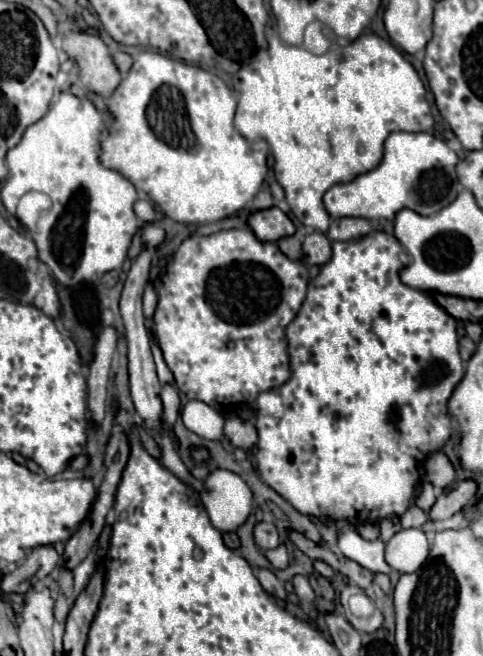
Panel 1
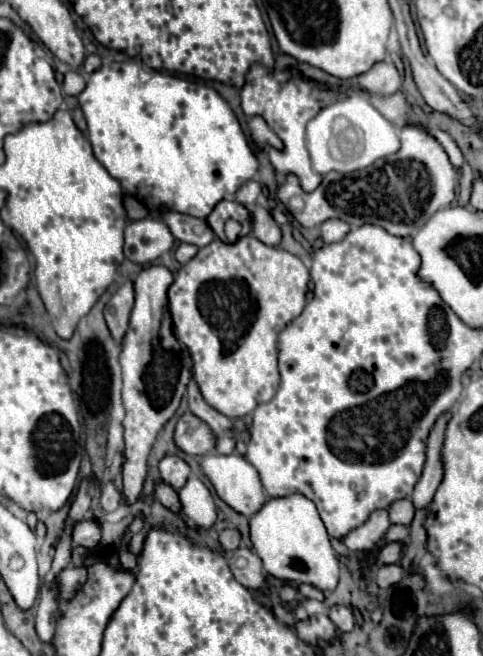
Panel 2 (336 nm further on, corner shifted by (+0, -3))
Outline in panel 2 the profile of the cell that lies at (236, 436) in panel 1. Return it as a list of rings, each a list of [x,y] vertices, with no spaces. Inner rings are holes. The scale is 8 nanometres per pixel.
[[[186,412],[174,432],[174,442],[178,448],[182,448],[186,454],[204,456],[210,452],[216,452],[216,438],[206,422],[202,422],[192,412]]]

